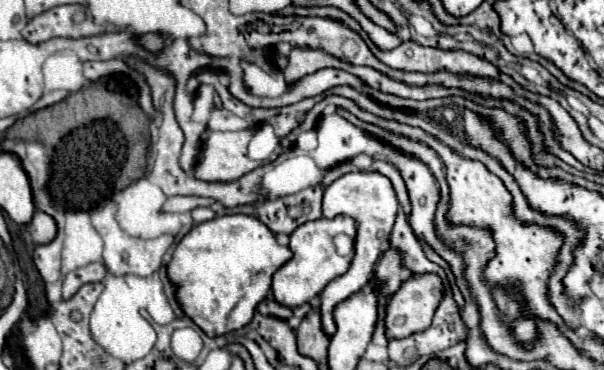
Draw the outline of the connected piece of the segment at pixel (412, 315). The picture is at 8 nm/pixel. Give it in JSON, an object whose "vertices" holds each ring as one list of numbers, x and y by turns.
{"vertices":[[422,274,422,276,408,278,386,306,386,320,384,320,386,338,400,340,416,332,424,332,430,326,440,300,442,300,442,280,436,274]]}

